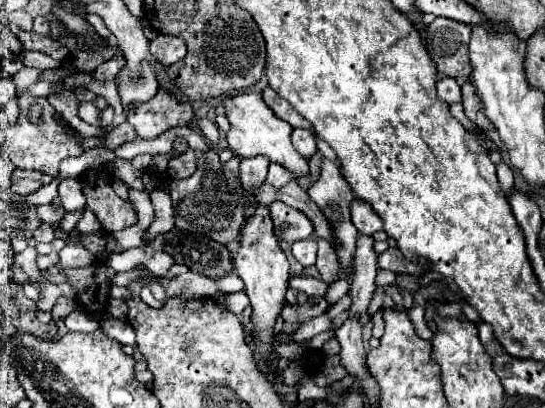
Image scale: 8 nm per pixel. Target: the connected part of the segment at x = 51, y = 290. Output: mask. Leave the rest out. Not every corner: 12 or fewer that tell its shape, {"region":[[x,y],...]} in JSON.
{"region":[[32,282],[40,290],[40,310],[52,310],[58,296],[76,300],[72,286]]}

